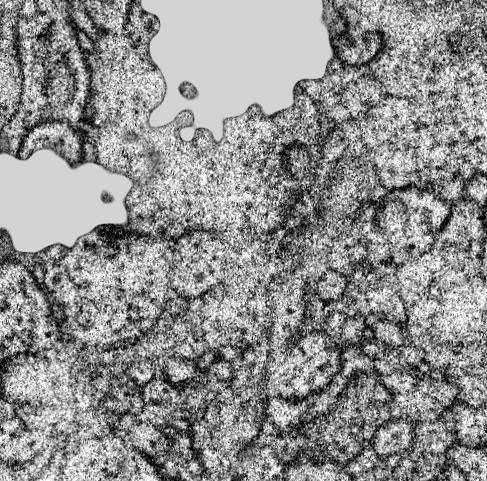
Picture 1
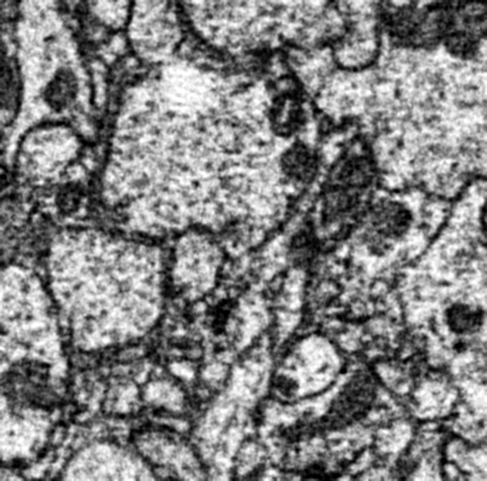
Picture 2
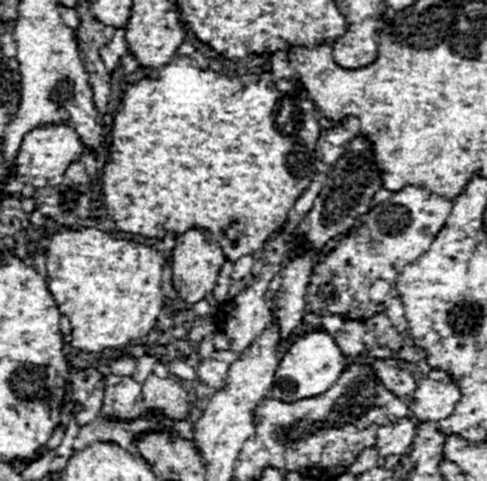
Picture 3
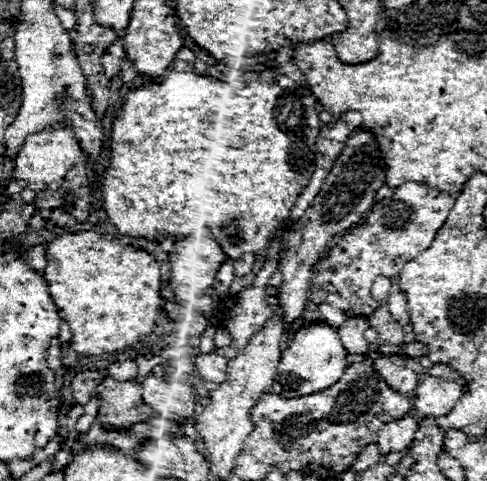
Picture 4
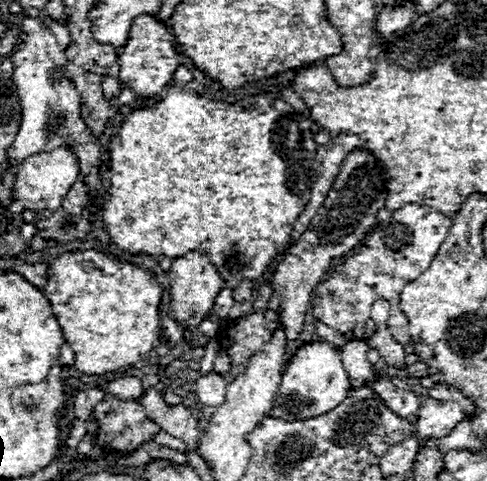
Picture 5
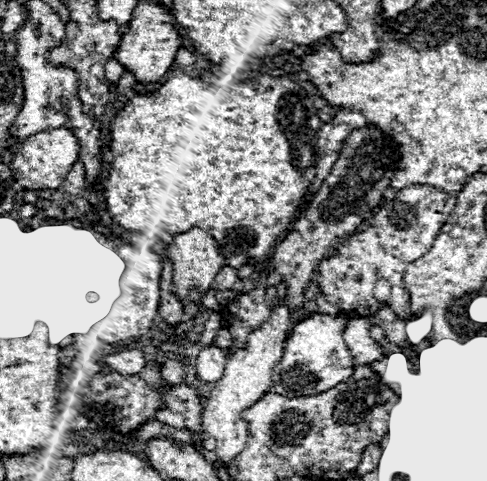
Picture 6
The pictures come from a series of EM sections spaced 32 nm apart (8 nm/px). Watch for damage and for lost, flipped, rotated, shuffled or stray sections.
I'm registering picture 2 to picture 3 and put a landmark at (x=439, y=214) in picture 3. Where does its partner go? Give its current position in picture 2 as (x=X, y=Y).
(x=439, y=214)

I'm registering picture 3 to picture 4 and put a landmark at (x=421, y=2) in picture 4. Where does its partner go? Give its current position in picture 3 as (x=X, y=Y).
(x=420, y=6)

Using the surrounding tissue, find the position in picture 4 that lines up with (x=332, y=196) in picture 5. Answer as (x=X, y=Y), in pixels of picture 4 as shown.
(x=335, y=173)

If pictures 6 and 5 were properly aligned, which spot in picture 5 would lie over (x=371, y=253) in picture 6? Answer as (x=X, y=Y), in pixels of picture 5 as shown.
(x=368, y=275)

